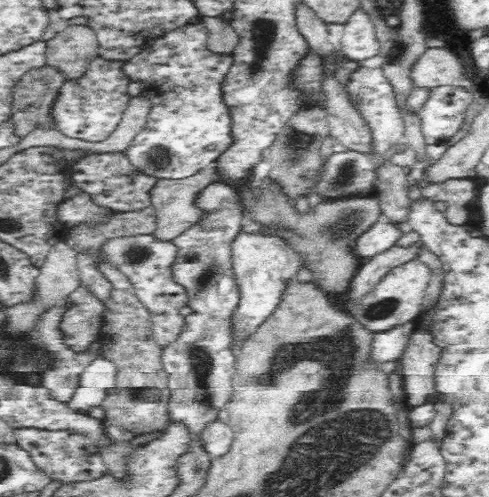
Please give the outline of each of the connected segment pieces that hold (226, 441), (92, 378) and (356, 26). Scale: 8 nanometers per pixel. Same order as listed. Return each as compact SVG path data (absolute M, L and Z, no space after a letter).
M214 418L208 420L202 430L194 434L195 438L201 444L204 452L208 453L211 458L217 458L228 453L232 442L234 441L233 428L228 426L228 421Z
M94 357L78 373L77 386L70 401L64 402L69 410L79 416L92 418L92 410L101 408L106 392L115 388L117 372L108 360Z
M362 8L354 11L344 24L340 41L340 56L353 63L376 56L379 53L379 46L374 26L372 19L364 13Z

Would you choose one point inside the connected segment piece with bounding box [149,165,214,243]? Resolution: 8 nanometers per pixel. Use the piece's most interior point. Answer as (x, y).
(171, 199)

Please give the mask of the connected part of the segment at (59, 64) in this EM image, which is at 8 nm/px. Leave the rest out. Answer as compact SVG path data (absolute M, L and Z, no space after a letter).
M85 26L59 28L56 36L47 42L46 65L58 69L68 83L79 83L90 68L91 60L97 56L98 41L95 33Z

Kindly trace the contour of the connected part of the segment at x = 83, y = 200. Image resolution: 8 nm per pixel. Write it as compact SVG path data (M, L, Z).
M82 193L60 203L59 213L61 222L69 228L86 220L102 220L106 214L112 212L106 208L100 208L86 193Z

